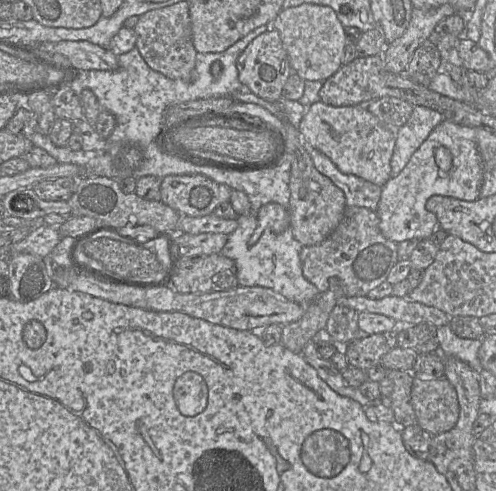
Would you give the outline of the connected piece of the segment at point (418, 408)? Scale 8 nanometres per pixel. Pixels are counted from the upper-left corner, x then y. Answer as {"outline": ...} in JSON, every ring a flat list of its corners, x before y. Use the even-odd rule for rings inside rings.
{"outline":[[414,376,411,403,417,424,433,436,452,429,459,417,456,390,445,377]]}

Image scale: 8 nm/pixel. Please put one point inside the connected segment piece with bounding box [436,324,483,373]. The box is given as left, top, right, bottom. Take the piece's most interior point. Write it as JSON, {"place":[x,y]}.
{"place":[450,345]}

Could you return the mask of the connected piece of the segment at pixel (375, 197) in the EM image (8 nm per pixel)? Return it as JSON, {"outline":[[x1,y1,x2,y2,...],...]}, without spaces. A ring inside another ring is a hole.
{"outline":[[309,148,309,155,316,169,343,191,347,207,364,207,376,212,381,197,380,186,342,173,326,155,314,148]]}

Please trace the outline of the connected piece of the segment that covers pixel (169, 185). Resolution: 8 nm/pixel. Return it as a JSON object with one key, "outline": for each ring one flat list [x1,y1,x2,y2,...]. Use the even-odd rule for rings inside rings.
{"outline":[[169,175,161,180,161,202,181,216,202,217,213,213,217,206,230,202,232,189,203,175]]}

